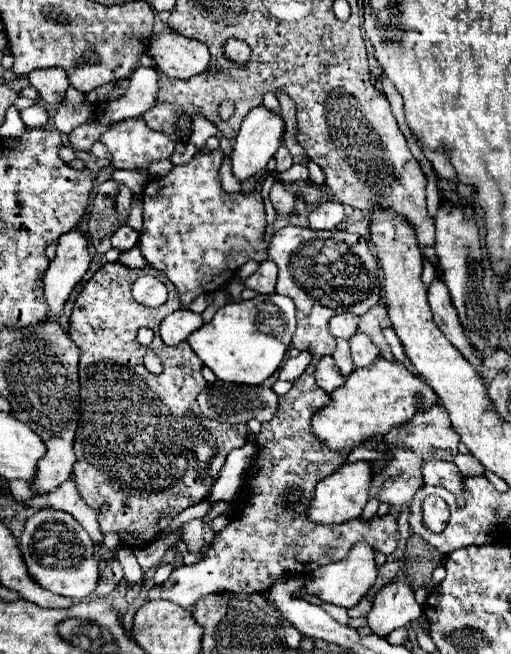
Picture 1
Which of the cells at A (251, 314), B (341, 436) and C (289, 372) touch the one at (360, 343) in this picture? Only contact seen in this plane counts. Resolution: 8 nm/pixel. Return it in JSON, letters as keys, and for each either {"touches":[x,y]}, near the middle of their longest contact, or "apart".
{"A":"apart","B":{"touches":[368,365]},"C":"apart"}

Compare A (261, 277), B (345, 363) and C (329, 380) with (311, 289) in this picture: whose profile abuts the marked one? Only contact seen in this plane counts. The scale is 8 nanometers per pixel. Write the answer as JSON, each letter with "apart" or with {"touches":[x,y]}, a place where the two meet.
{"A":{"touches":[277,272]},"B":{"touches":[335,347]},"C":{"touches":[322,356]}}

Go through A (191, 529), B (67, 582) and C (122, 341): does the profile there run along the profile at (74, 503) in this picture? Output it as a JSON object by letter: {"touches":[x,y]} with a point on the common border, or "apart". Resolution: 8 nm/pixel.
{"A":"apart","B":{"touches":[67,513]},"C":{"touches":[81,496]}}

